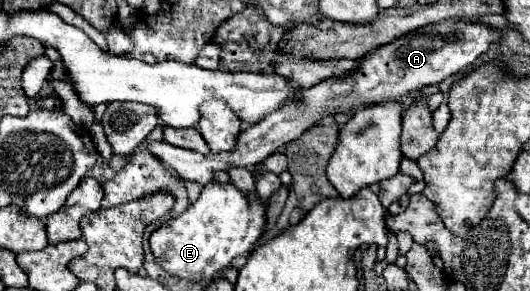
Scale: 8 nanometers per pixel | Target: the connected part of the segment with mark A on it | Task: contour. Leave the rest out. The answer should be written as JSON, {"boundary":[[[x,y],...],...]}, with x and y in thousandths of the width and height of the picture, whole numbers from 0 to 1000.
{"boundary":[[[838,69],[823,82],[808,82],[777,117],[766,117],[762,131],[751,131],[747,144],[736,144],[732,158],[717,158],[694,199],[679,206],[679,234],[672,254],[660,254],[657,268],[623,268],[623,282],[604,282],[604,296],[589,296],[581,309],[566,309],[562,337],[536,364],[532,378],[521,378],[494,405],[487,426],[475,426],[457,447],[449,467],[449,488],[438,522],[423,529],[374,529],[362,515],[332,509],[317,488],[283,488],[279,522],[294,536],[309,570],[328,577],[328,591],[347,612],[374,632],[389,632],[404,612],[404,591],[426,584],[434,570],[483,570],[498,543],[506,543],[513,522],[521,522],[532,495],[551,488],[566,474],[581,440],[592,426],[604,426],[615,399],[634,392],[657,392],[668,371],[702,364],[702,357],[725,357],[736,344],[751,344],[766,323],[781,323],[796,309],[800,296],[826,289],[838,268],[864,254],[879,227],[887,227],[906,186],[913,186],[925,151],[943,137],[943,110],[928,103],[925,89],[887,76],[887,69]]]}

